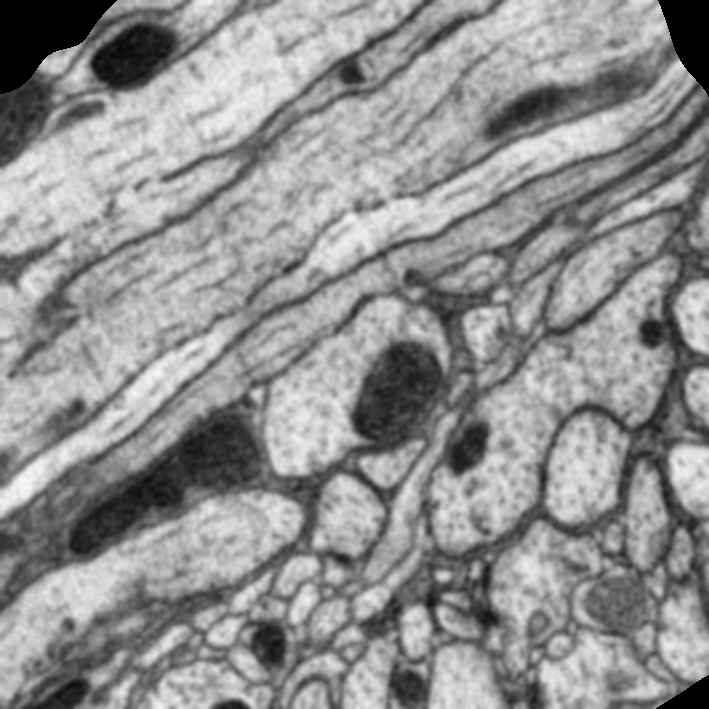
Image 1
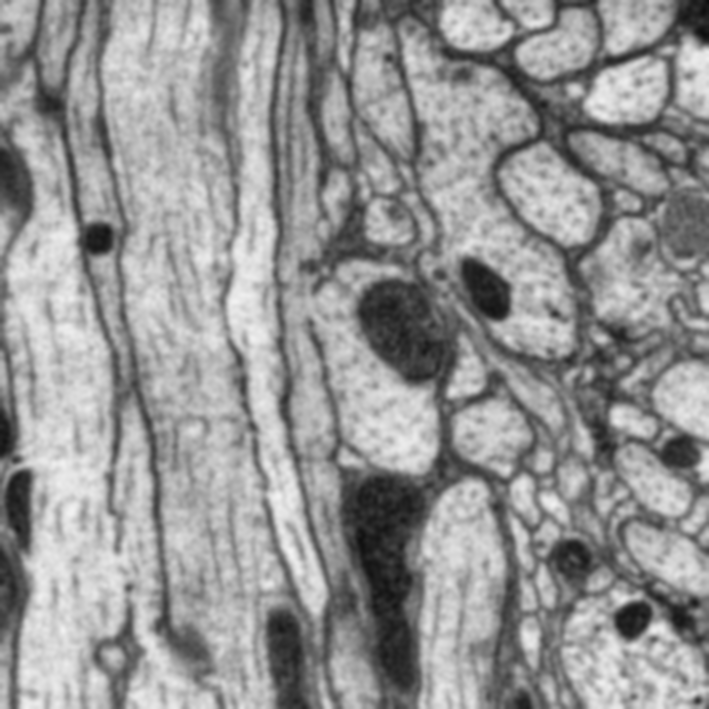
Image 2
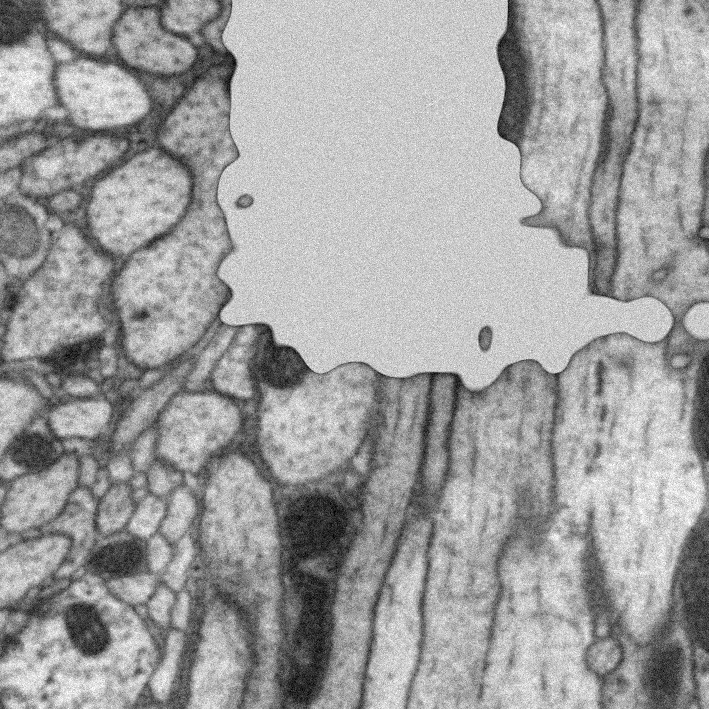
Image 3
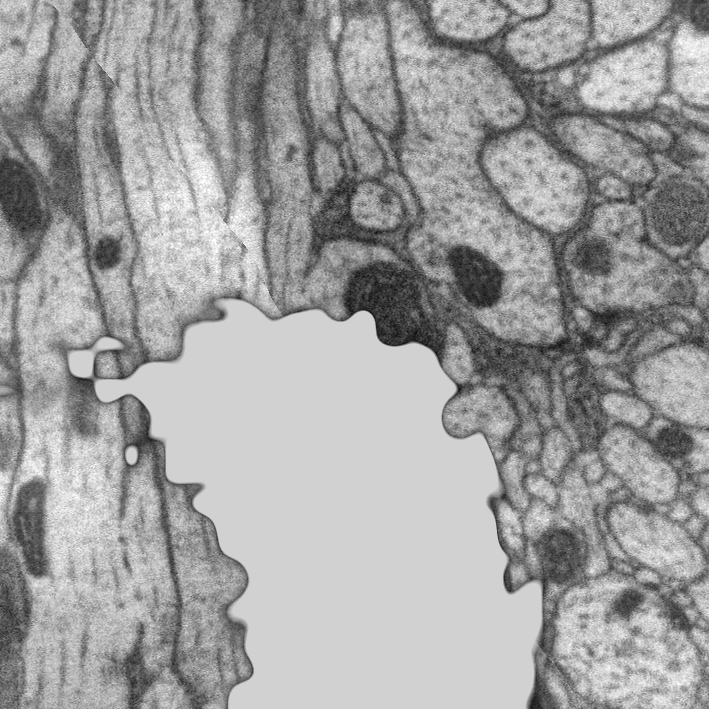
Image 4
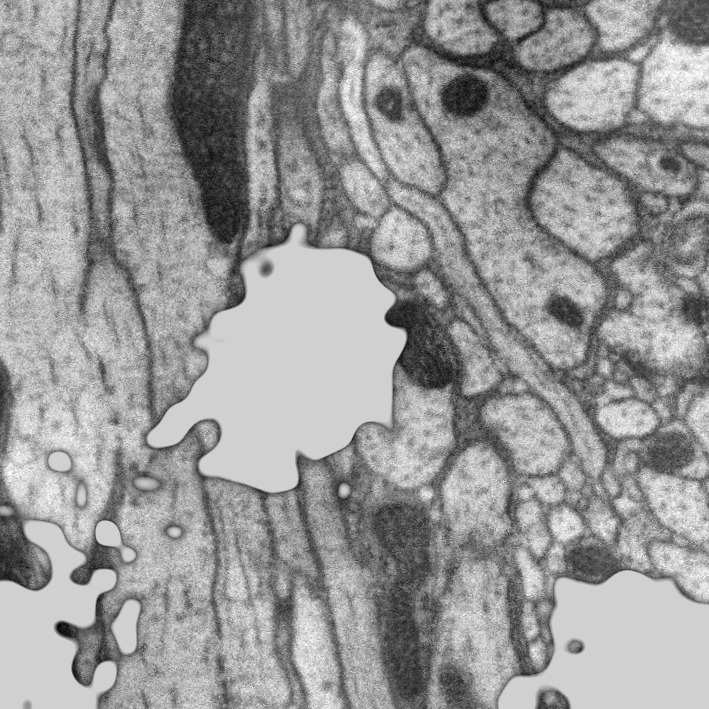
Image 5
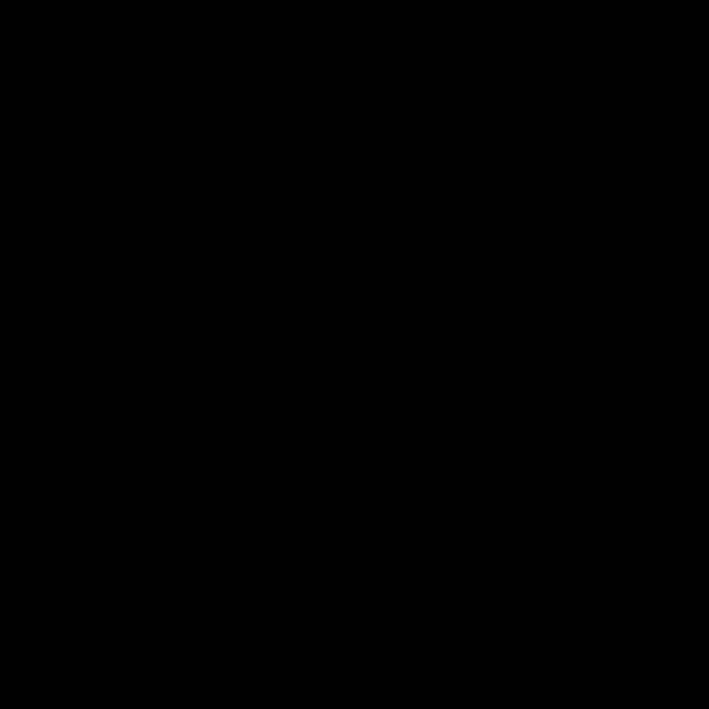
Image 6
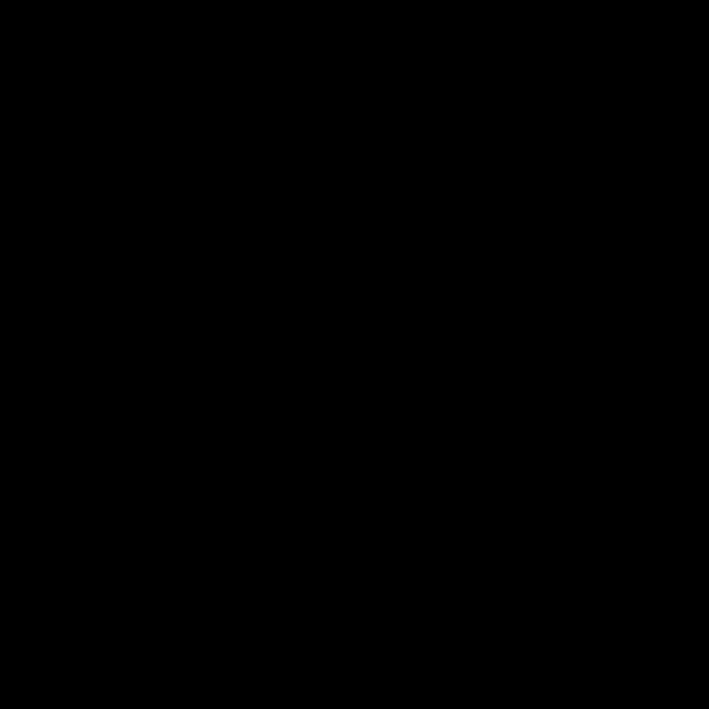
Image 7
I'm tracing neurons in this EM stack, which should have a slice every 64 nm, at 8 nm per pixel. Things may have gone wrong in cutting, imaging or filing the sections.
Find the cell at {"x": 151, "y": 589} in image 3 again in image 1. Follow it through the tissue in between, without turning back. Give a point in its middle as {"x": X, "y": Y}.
{"x": 247, "y": 664}

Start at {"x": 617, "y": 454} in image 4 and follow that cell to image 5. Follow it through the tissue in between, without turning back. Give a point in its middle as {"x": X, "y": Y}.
{"x": 681, "y": 505}

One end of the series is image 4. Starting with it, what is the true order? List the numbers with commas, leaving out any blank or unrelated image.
4, 2, 1, 3, 5

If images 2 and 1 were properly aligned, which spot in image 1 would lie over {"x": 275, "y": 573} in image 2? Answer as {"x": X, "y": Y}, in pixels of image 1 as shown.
{"x": 123, "y": 378}

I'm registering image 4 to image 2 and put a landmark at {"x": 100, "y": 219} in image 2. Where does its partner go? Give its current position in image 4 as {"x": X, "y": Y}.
{"x": 110, "y": 231}

